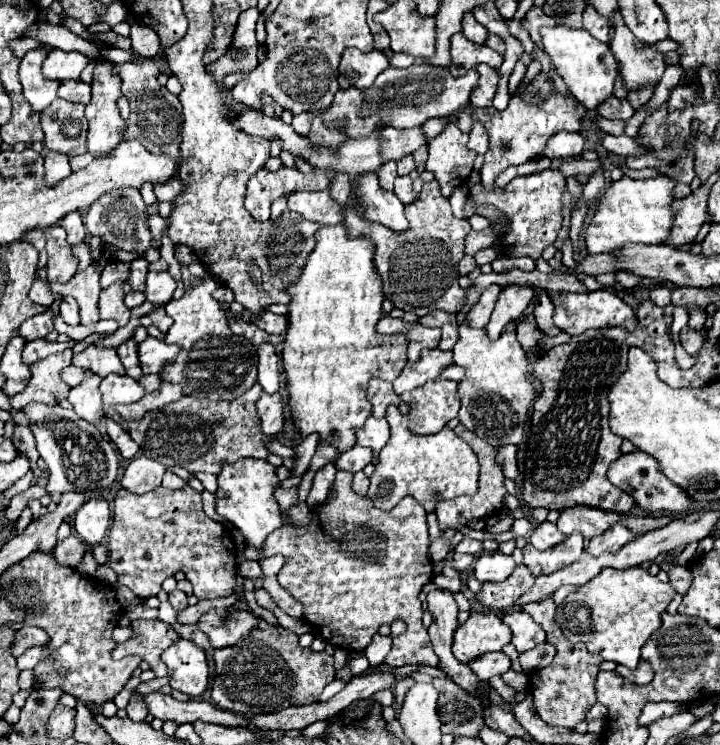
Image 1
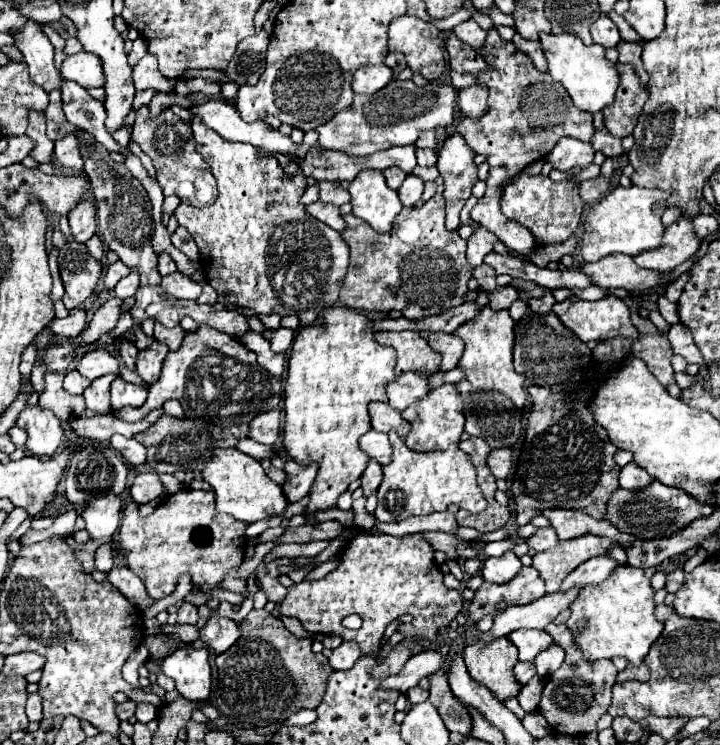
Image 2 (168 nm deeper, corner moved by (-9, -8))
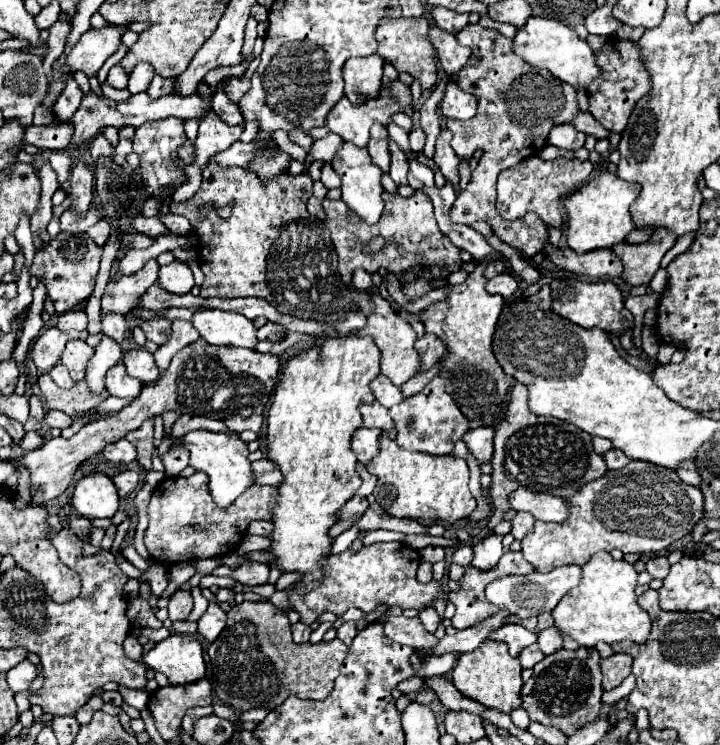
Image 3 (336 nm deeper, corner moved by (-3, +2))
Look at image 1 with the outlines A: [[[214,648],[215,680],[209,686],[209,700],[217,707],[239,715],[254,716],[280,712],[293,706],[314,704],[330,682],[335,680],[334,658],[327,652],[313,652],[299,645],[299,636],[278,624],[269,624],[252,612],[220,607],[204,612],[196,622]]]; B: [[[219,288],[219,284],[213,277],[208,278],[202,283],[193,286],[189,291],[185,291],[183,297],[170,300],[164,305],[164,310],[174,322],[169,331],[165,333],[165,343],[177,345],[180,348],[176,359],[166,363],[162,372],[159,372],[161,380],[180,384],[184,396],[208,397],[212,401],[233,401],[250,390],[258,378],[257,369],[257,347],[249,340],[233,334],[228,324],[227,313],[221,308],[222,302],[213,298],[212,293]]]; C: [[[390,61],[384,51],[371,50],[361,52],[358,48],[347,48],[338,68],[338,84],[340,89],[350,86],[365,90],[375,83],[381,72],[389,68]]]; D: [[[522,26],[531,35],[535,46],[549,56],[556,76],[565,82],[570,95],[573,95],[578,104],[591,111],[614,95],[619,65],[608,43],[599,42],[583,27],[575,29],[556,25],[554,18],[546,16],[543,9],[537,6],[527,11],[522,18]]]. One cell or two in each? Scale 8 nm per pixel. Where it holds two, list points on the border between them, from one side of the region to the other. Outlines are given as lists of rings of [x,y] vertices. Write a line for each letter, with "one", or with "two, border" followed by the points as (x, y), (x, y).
A: two, border (256, 616), (257, 623), (254, 628), (237, 643), (214, 649)
B: one
C: one
D: two, border (555, 25), (543, 26), (539, 30), (541, 47)

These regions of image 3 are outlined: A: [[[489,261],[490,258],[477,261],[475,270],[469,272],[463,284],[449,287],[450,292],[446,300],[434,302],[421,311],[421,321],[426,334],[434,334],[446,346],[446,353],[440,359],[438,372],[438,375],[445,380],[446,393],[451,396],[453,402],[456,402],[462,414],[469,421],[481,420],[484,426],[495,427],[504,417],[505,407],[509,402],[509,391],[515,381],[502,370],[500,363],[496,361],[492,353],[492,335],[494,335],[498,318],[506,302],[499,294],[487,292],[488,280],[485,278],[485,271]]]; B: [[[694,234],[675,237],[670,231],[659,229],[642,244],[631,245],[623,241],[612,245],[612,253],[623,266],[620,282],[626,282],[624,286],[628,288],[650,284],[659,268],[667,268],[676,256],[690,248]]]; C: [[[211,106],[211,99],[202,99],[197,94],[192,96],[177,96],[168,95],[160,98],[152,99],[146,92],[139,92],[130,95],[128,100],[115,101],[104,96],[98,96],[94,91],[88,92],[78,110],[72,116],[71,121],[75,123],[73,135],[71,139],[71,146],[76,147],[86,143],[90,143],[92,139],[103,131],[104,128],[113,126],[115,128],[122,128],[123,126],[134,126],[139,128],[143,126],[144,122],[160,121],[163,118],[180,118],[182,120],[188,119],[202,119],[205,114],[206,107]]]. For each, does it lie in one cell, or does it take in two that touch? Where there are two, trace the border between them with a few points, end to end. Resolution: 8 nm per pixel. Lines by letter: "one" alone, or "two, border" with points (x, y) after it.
A: one
B: two, border (677, 237), (673, 245), (661, 257), (659, 263), (661, 267)
C: one

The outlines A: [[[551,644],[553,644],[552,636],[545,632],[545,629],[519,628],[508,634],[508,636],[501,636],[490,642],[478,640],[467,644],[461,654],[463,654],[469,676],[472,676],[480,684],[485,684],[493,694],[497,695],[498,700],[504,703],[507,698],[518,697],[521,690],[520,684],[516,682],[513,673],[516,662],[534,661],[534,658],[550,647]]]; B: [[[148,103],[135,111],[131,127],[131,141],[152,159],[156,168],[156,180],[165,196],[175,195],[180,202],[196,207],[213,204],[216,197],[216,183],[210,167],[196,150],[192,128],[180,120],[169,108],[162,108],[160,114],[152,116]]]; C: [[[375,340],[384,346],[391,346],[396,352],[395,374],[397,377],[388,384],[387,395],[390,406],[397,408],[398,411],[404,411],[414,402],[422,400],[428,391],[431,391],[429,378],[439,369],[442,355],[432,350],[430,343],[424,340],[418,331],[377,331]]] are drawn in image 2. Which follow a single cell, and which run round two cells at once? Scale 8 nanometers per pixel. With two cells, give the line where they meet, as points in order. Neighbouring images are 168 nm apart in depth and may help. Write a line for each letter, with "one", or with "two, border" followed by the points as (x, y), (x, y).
A: two, border (508, 636), (518, 652), (517, 658), (519, 660)
B: one
C: two, border (431, 374), (426, 370), (417, 368), (413, 371), (402, 372), (397, 377)

